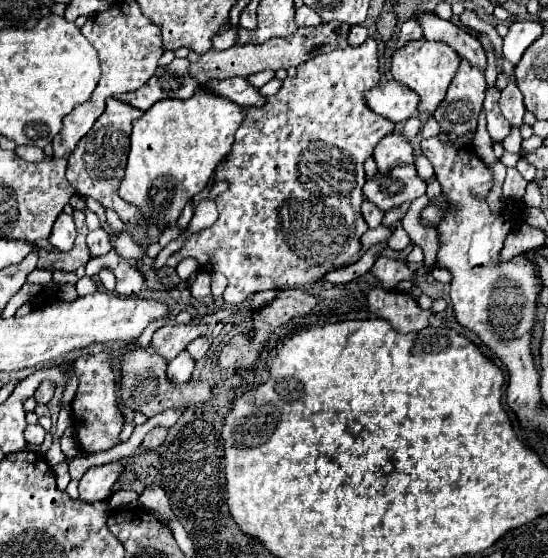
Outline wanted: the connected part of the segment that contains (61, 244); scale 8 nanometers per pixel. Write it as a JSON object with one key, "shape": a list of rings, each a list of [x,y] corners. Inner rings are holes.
{"shape":[[[62,212],[62,214],[58,216],[58,220],[54,222],[54,228],[52,228],[52,234],[50,234],[48,242],[50,242],[54,248],[58,248],[58,250],[68,252],[68,250],[72,250],[74,238],[76,238],[74,220],[72,220],[72,216],[68,216],[68,214]]]}

